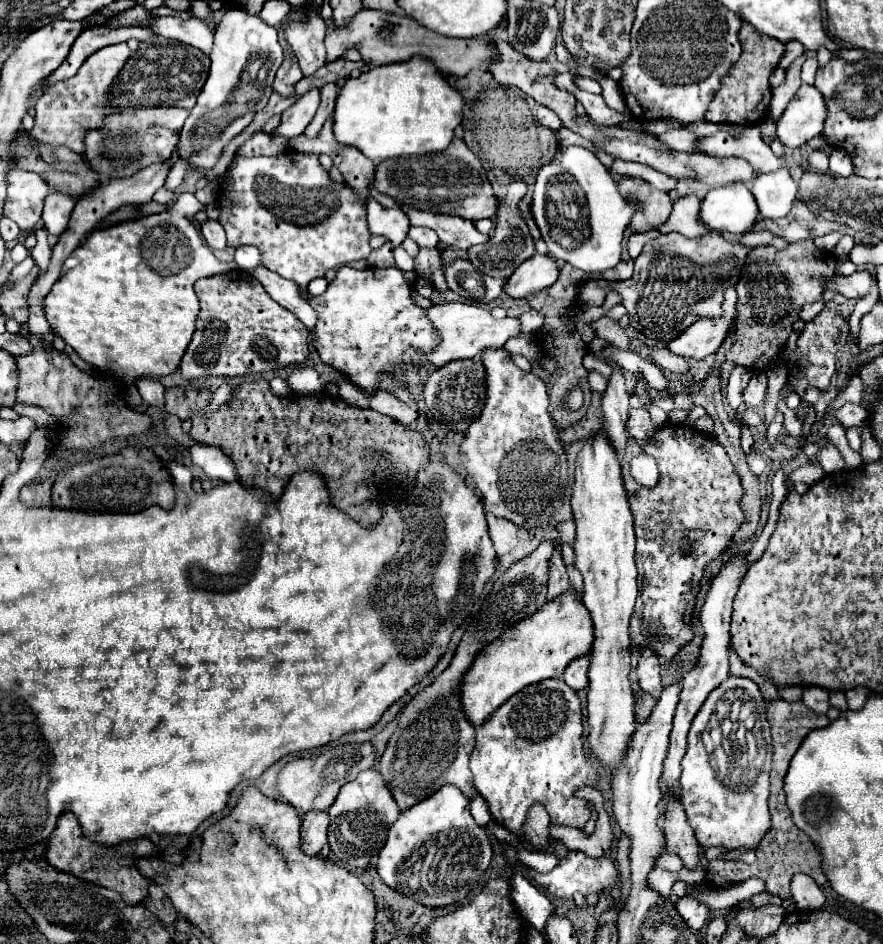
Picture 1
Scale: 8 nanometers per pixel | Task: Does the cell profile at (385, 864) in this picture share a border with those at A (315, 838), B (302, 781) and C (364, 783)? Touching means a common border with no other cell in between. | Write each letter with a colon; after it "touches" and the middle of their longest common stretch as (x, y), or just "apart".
A: apart
B: apart
C: touches (386, 835)

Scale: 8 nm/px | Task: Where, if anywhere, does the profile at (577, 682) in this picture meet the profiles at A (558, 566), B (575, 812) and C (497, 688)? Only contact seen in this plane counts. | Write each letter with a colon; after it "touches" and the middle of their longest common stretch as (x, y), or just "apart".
A: apart
B: touches (568, 685)
C: touches (569, 663)

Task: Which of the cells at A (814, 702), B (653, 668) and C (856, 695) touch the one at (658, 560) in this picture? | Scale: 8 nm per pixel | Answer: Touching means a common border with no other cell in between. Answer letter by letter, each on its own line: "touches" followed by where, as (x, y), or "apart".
A: apart
B: touches (655, 654)
C: apart

